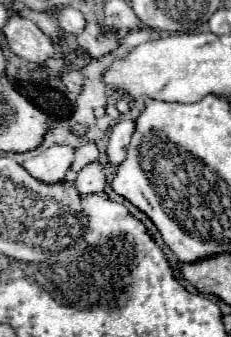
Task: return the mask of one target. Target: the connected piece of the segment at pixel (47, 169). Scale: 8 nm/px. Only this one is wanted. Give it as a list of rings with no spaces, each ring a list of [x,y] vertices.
[[[52,146],[36,154],[34,158],[22,162],[22,166],[32,178],[44,184],[56,184],[64,178],[72,160],[74,160],[74,150],[70,146]]]

